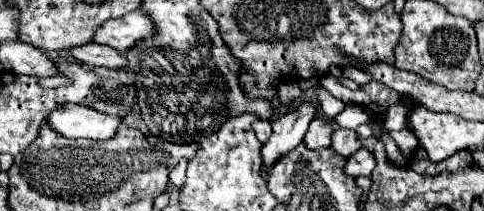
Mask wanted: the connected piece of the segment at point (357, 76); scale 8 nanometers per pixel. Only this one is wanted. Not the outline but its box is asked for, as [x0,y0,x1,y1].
[342,67,371,85]

